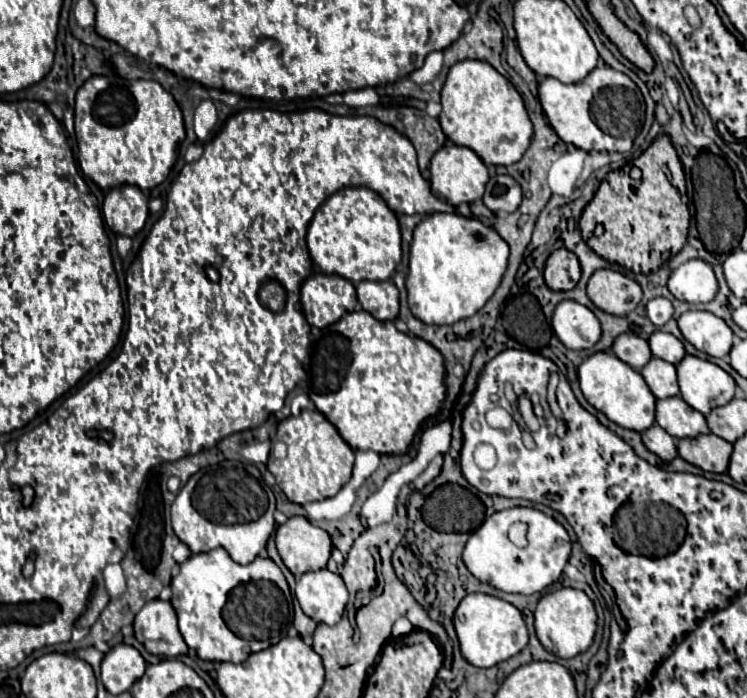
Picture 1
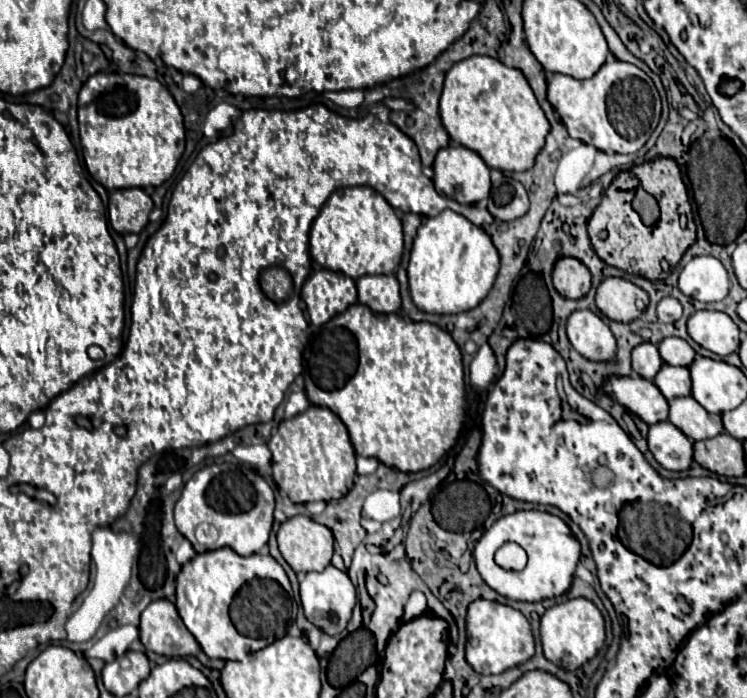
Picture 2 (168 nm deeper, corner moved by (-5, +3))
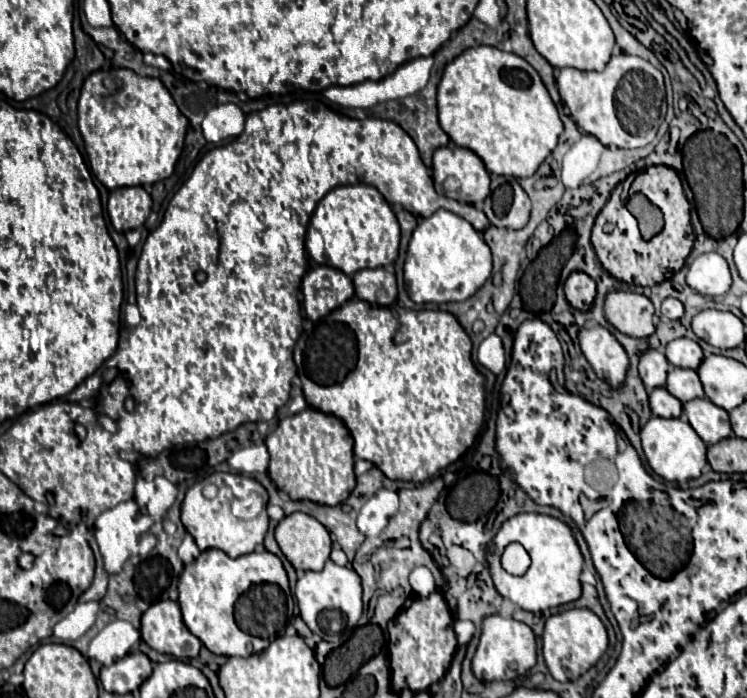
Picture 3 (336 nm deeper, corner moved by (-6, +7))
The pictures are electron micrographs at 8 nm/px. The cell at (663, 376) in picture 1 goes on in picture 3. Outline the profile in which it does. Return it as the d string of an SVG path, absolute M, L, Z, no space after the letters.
M672 368L668 372L668 392L676 396L680 402L690 402L694 398L704 398L702 382L696 374L696 370L686 370L686 368Z

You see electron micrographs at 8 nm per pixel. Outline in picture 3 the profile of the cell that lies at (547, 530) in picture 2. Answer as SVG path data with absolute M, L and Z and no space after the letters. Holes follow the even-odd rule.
M546 514L512 516L510 520L506 520L506 524L502 524L498 536L494 538L494 544L490 546L490 570L492 570L498 592L504 598L512 600L516 606L520 606L522 610L528 610L534 614L562 606L562 604L576 602L580 598L582 564L584 564L584 558L580 554L580 548L574 540L572 530L562 520L546 516ZM512 542L520 542L532 558L532 566L524 576L512 576L500 564L500 556L504 548Z

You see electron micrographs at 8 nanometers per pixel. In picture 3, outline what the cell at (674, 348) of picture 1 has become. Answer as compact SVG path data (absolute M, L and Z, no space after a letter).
M678 338L666 346L666 358L676 368L696 370L702 364L702 348L690 338Z

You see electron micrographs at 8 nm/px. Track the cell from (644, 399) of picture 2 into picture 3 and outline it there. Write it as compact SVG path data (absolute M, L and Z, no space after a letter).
M656 388L650 394L650 408L652 408L652 414L660 418L680 418L682 416L682 402L674 398L666 388Z

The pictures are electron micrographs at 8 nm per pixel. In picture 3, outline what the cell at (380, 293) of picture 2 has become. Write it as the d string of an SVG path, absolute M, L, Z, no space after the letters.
M366 268L352 276L356 296L364 302L390 306L396 302L396 276L386 268Z

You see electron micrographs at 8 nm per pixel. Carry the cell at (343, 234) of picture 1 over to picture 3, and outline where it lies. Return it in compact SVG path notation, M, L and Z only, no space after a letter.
M368 184L338 186L330 190L316 206L308 230L306 250L322 266L332 266L348 276L364 268L392 264L398 256L400 226L384 196Z

